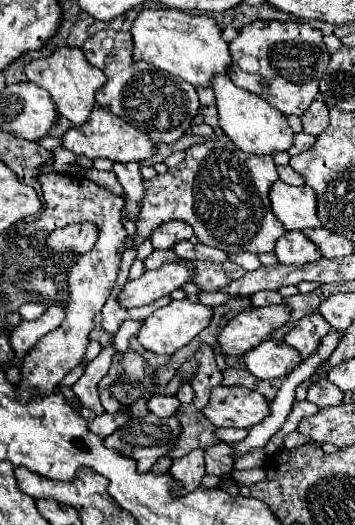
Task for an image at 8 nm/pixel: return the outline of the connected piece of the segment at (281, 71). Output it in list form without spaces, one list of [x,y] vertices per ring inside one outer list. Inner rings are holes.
[[[256,20],[248,26],[244,26],[238,34],[238,38],[234,38],[230,42],[230,52],[232,52],[232,70],[230,70],[230,78],[244,90],[264,98],[266,102],[270,102],[274,108],[278,108],[284,114],[296,114],[302,116],[308,106],[312,104],[314,96],[318,94],[318,82],[324,76],[324,70],[328,66],[330,60],[330,52],[322,40],[322,34],[312,28],[310,24],[302,24],[302,22],[264,22],[264,20]]]

